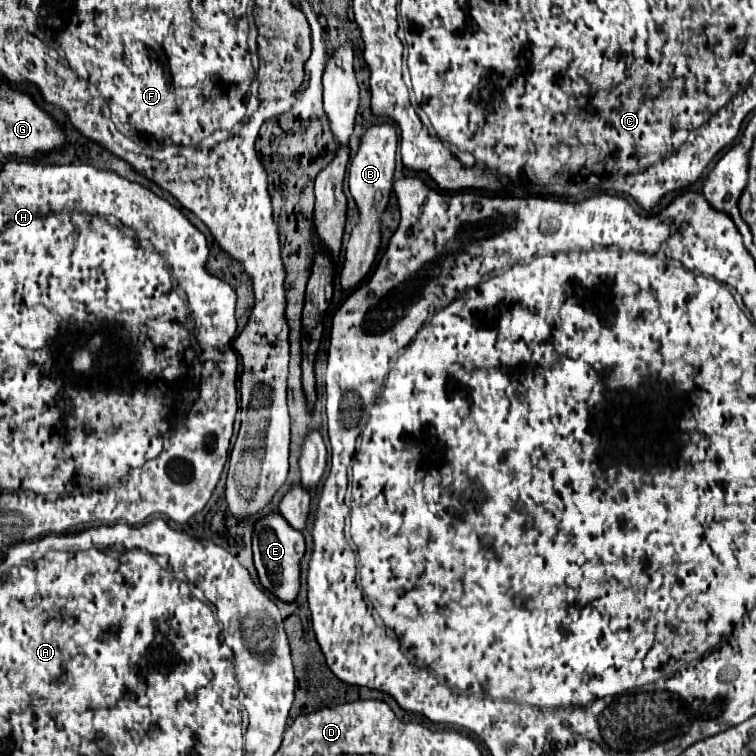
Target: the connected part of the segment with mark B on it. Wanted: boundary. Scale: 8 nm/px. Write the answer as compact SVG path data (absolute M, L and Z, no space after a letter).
M388 122L372 124L362 134L358 152L350 162L348 184L350 184L350 194L356 200L358 210L360 210L360 222L352 230L352 236L348 240L346 254L344 254L344 266L340 270L340 284L344 290L354 288L358 282L362 282L376 260L376 254L380 248L380 214L384 212L388 204L392 182L394 182L392 178L394 178L394 168L396 168L396 146L398 146L398 138L392 124Z

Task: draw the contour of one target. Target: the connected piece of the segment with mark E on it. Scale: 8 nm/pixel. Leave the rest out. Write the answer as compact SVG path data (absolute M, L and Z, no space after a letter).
M272 510L254 522L252 550L254 550L254 566L258 570L260 584L266 590L270 590L276 598L284 602L292 602L300 588L300 558L304 556L302 532L288 526L288 520L284 520L284 516L278 510Z

